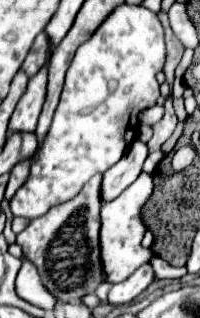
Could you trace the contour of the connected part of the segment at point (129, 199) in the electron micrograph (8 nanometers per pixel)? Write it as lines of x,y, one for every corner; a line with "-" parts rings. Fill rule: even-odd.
141,172
139,178
125,188
115,200
105,202
101,208
101,248
103,248
103,270
107,270
107,282
121,282
129,278
137,268
150,262
153,252
141,246
141,238
145,234
145,222
141,218
141,210
153,192
153,176

